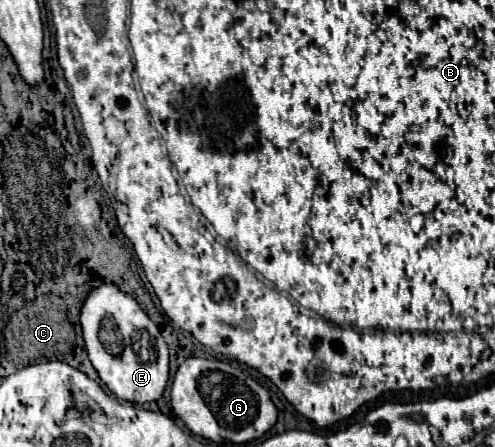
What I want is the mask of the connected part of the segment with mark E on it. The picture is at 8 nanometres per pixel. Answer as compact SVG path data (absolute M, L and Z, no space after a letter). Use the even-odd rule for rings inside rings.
M104 282L102 286L90 290L86 302L82 302L80 308L80 326L90 362L116 398L144 404L162 396L168 384L168 346L160 334L160 328L148 318L148 314L130 294L118 290L114 282ZM104 318L112 318L114 326L118 328L122 342L118 354L110 352L110 348L100 342L100 328Z

